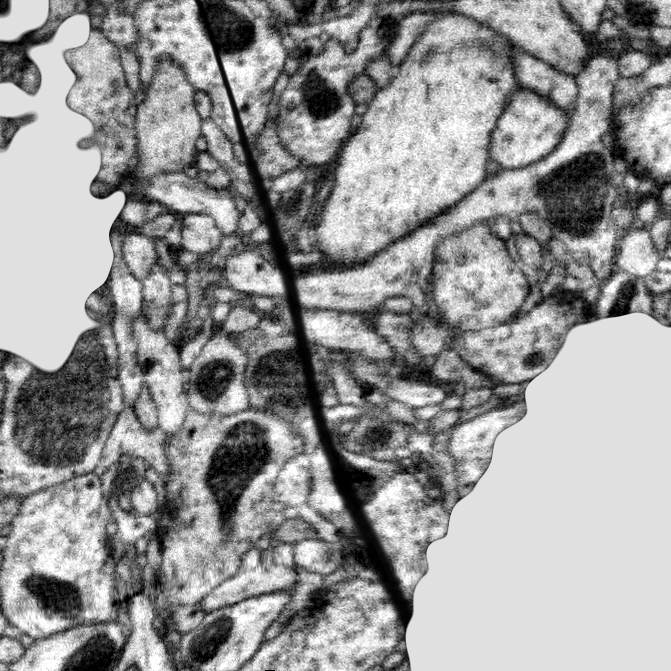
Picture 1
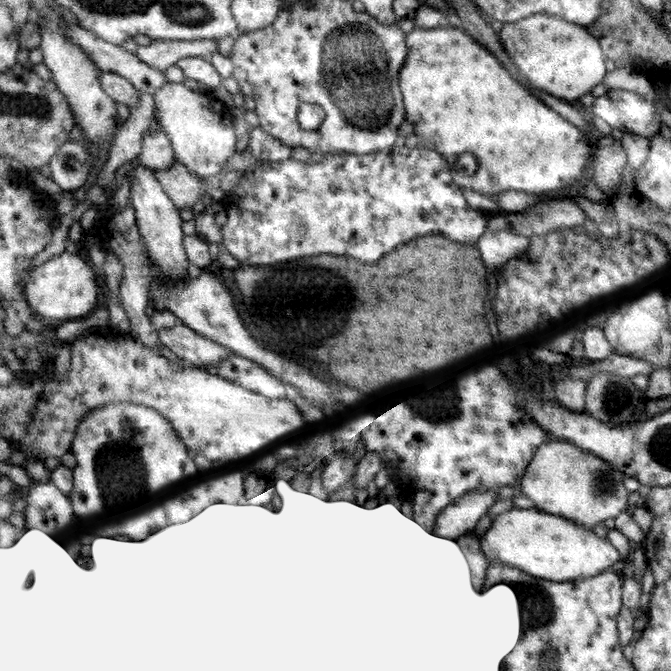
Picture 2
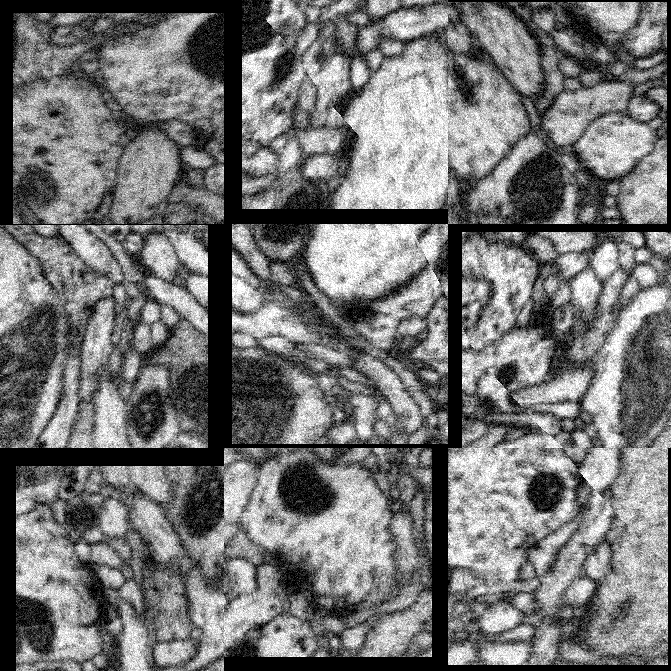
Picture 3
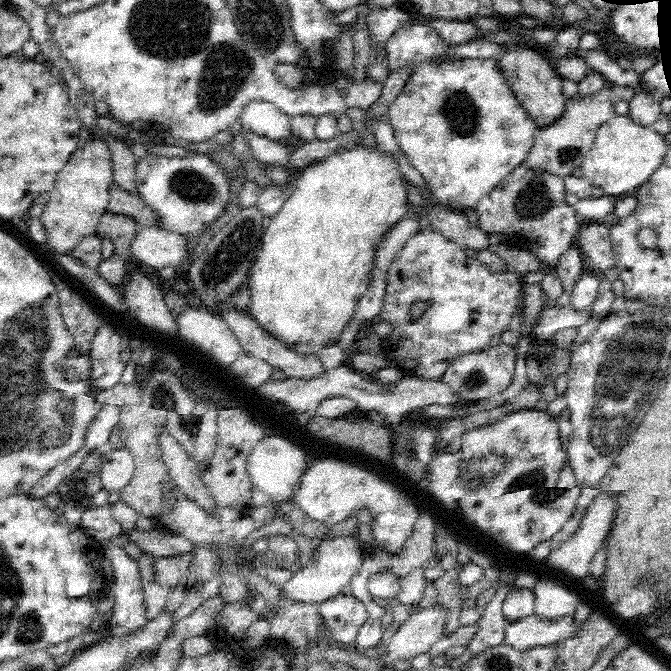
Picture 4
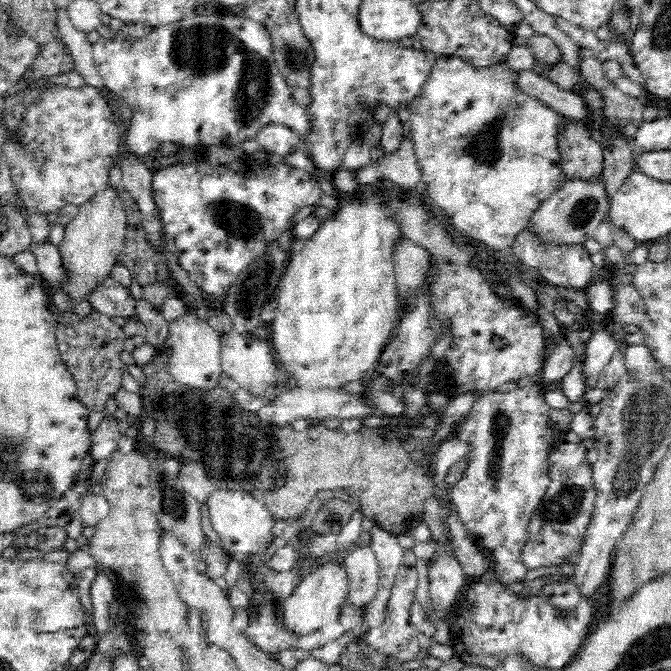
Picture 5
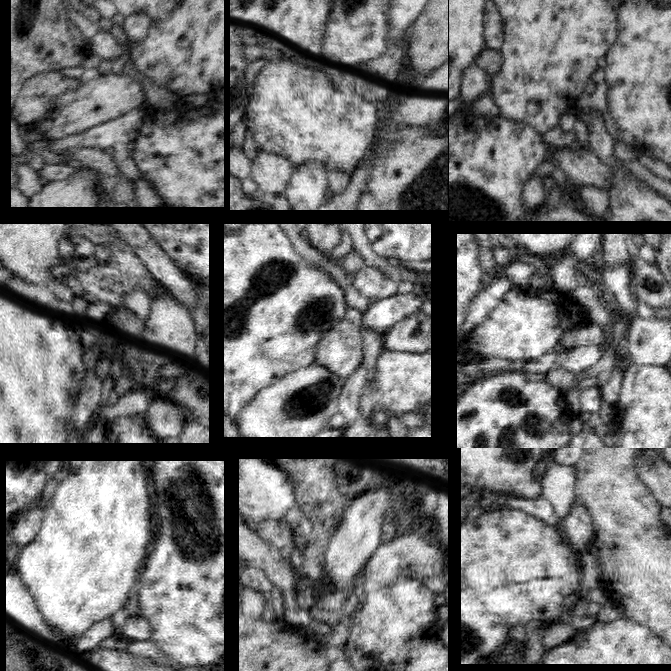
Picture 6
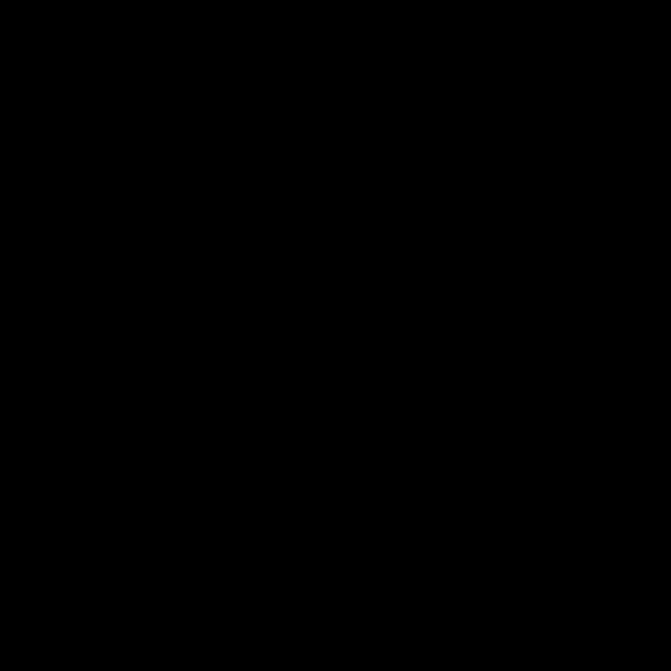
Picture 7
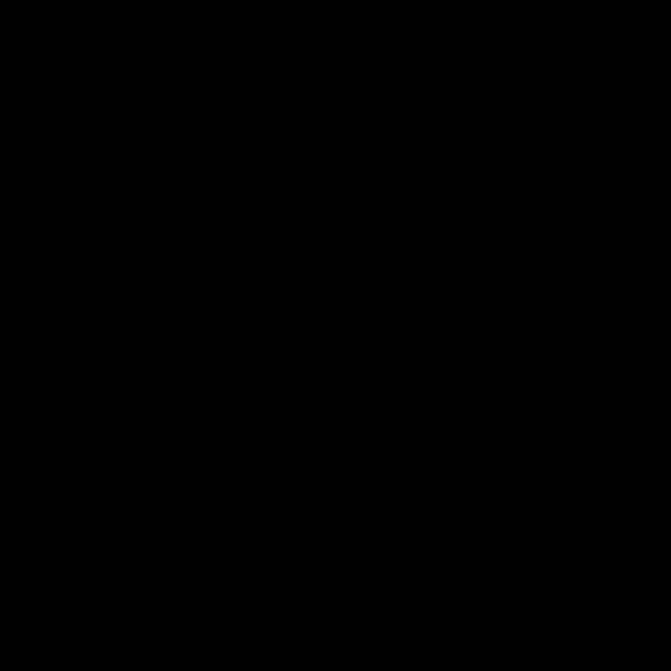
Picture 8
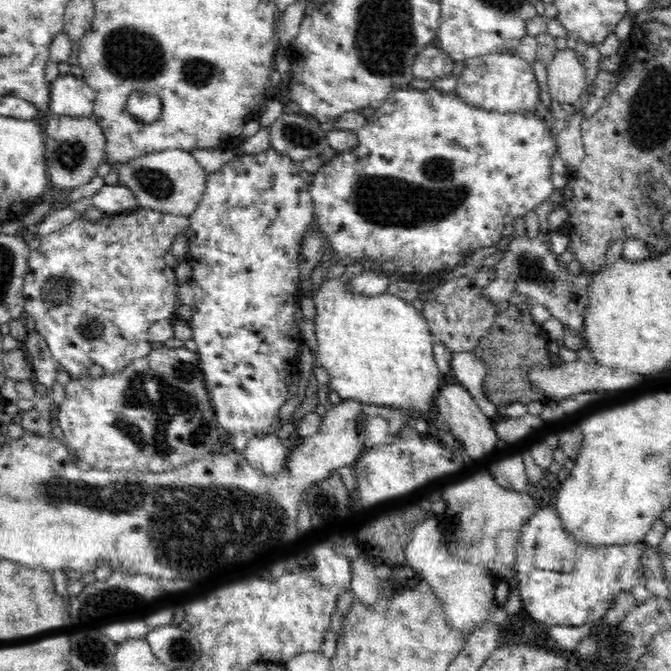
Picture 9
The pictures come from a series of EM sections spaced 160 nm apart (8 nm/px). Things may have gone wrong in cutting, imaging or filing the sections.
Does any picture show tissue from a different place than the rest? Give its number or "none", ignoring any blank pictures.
2

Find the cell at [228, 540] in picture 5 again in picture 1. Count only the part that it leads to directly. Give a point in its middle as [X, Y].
[292, 486]

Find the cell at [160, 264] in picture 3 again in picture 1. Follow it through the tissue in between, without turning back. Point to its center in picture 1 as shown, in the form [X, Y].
[200, 235]

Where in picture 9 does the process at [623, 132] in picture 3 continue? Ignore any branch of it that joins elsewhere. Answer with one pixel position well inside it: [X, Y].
[7, 162]

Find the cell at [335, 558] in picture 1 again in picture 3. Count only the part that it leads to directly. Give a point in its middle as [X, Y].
[240, 578]

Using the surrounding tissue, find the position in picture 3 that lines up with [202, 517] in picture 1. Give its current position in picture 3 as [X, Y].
[174, 560]

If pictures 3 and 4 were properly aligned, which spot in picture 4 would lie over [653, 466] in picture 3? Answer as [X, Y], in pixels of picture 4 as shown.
[644, 472]

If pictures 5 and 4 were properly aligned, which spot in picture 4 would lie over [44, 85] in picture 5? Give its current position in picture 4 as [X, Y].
[8, 69]

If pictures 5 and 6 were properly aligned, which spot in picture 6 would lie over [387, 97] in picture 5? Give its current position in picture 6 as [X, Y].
[584, 50]

